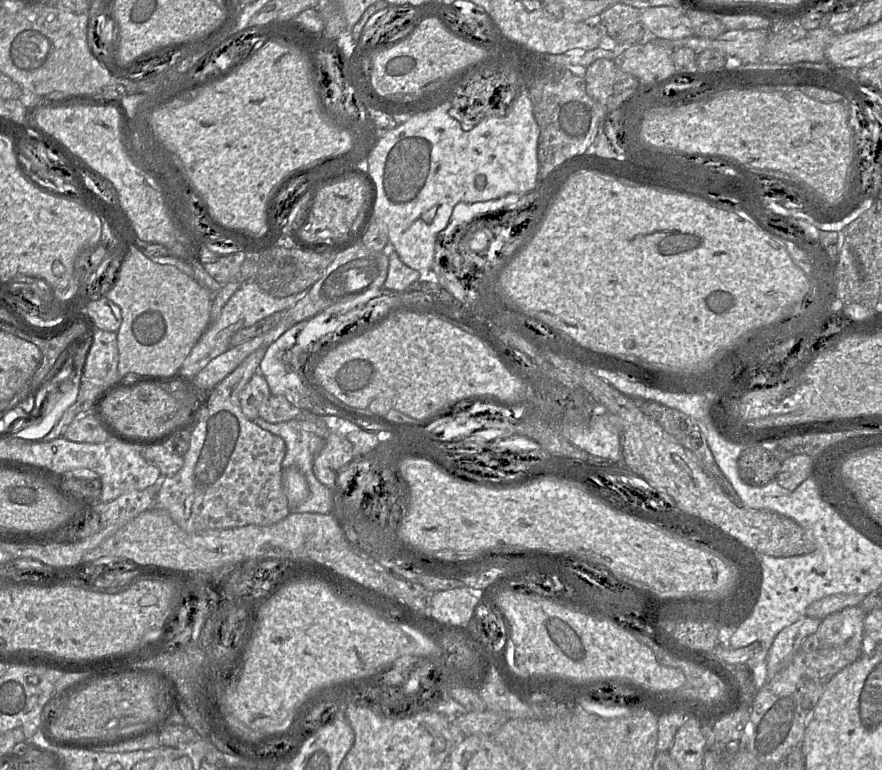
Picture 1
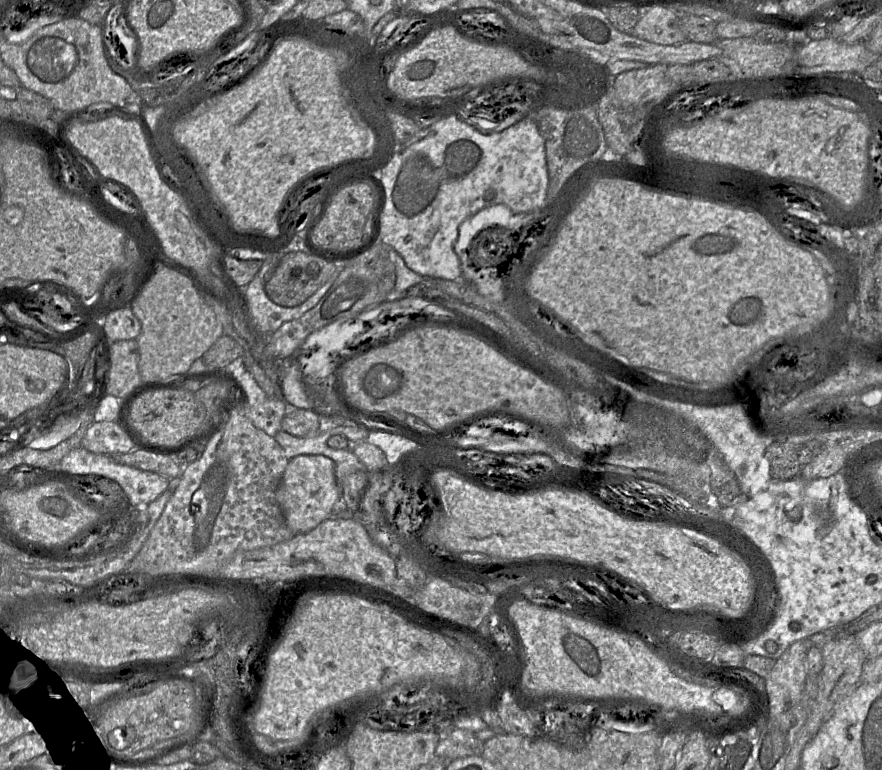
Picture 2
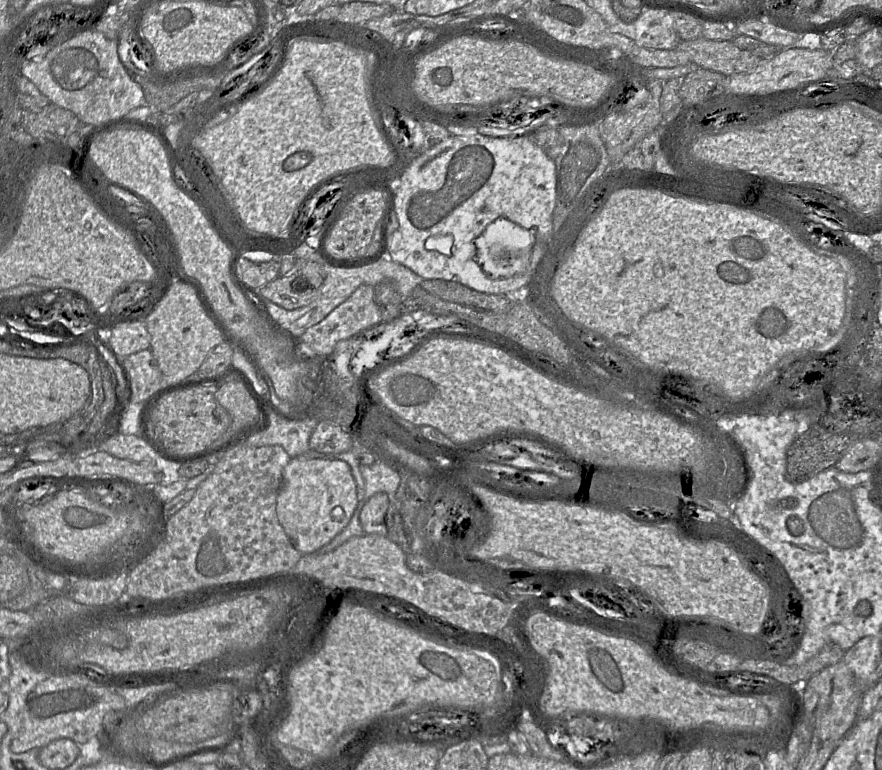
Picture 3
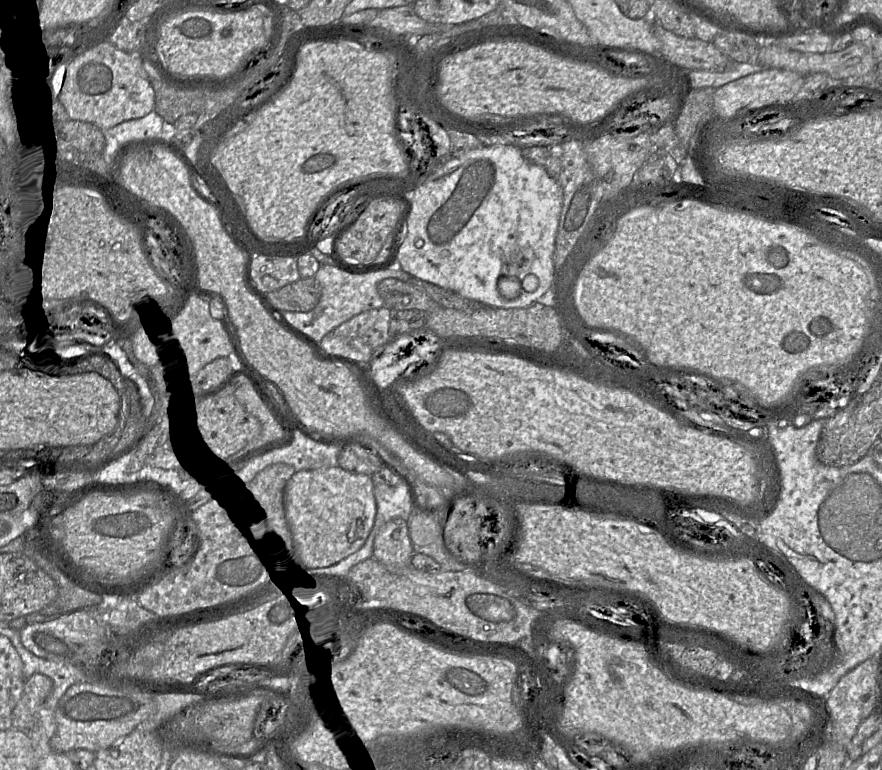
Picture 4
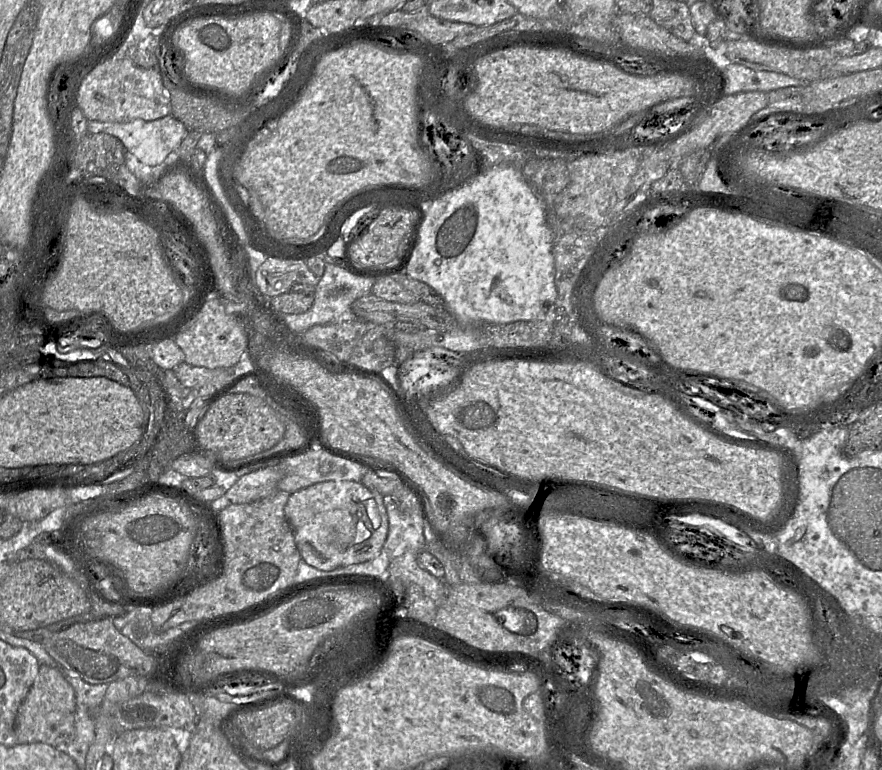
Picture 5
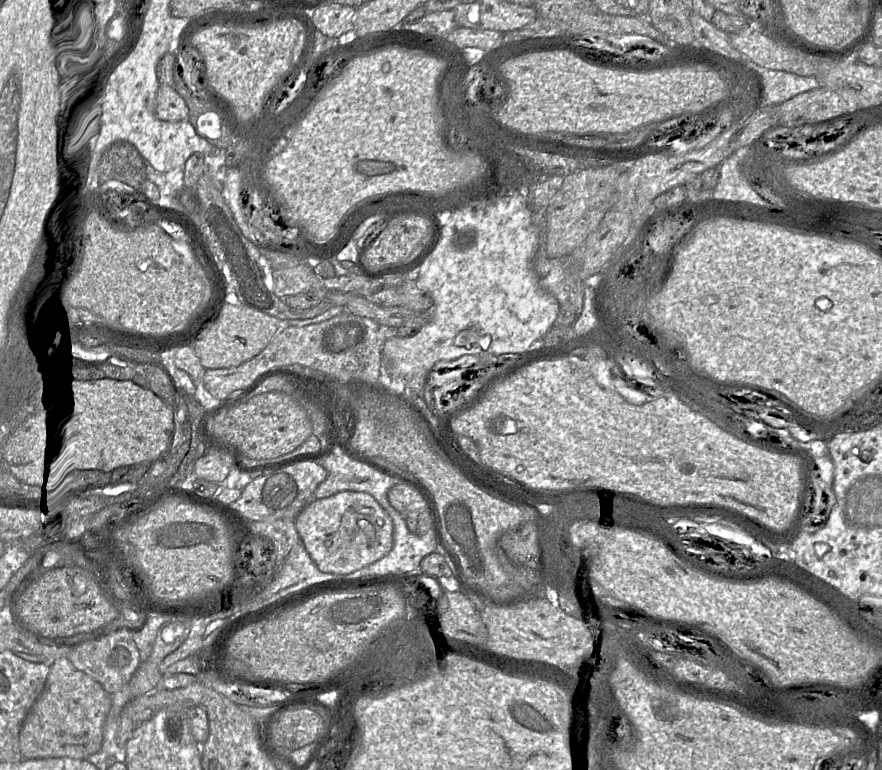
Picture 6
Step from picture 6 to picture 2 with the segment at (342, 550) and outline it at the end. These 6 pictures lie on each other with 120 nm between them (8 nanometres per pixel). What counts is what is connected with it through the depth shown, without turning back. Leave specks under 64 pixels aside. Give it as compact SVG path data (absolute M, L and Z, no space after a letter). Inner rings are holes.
M298 455L290 459L276 490L276 503L294 535L309 532L330 518L338 499L335 463L323 455Z

